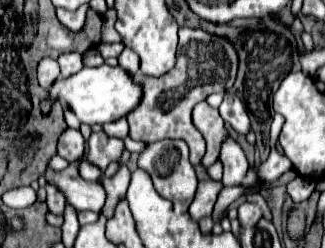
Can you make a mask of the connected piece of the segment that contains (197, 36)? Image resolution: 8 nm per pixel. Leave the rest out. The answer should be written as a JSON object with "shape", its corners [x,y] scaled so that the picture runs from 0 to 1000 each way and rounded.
{"shape":[[[554,109],[548,238],[542,262],[498,310],[412,302],[412,335],[437,351],[431,415],[388,464],[400,504],[400,552],[412,569],[474,577],[492,560],[566,560],[585,593],[585,657],[603,673],[628,625],[628,560],[591,496],[591,440],[603,415],[628,407],[646,375],[702,367],[720,343],[732,230],[720,190],[665,141],[646,141],[622,117]]]}

